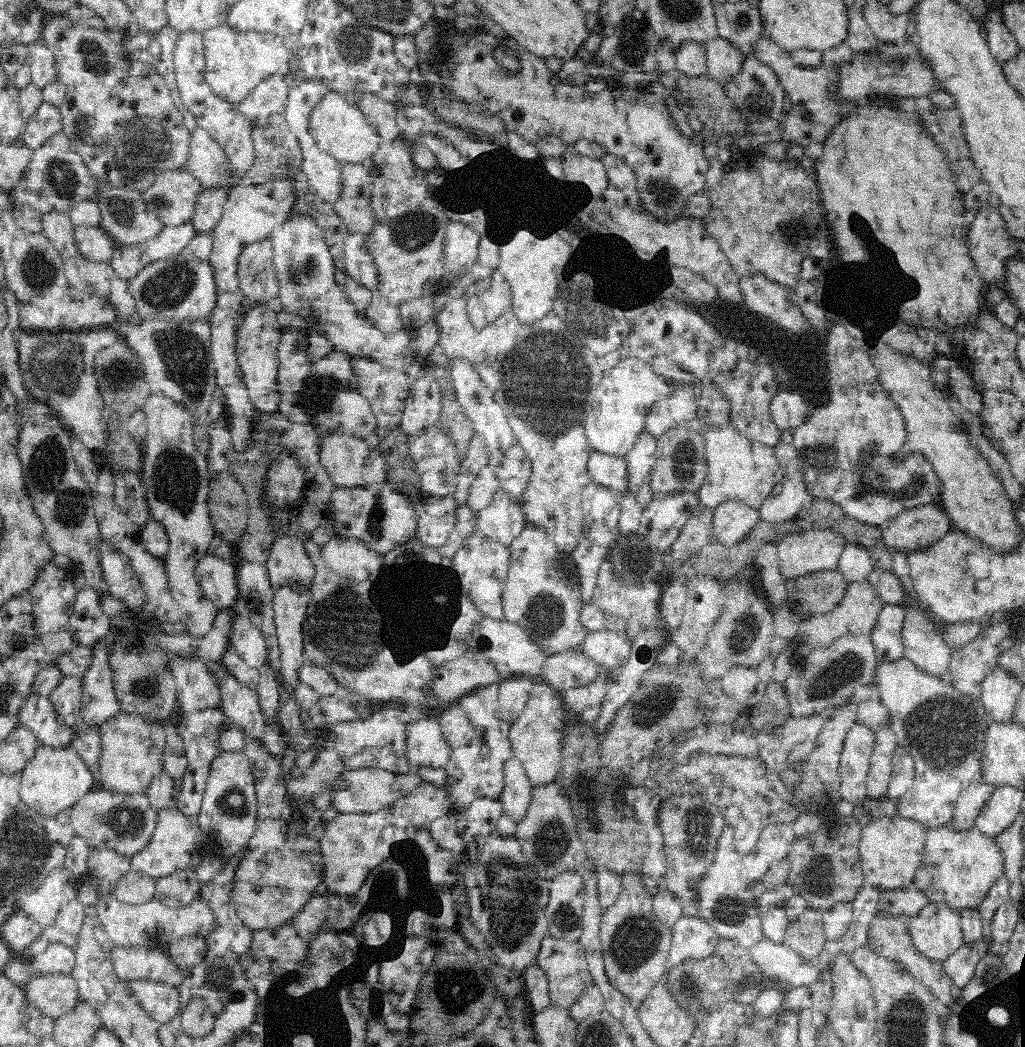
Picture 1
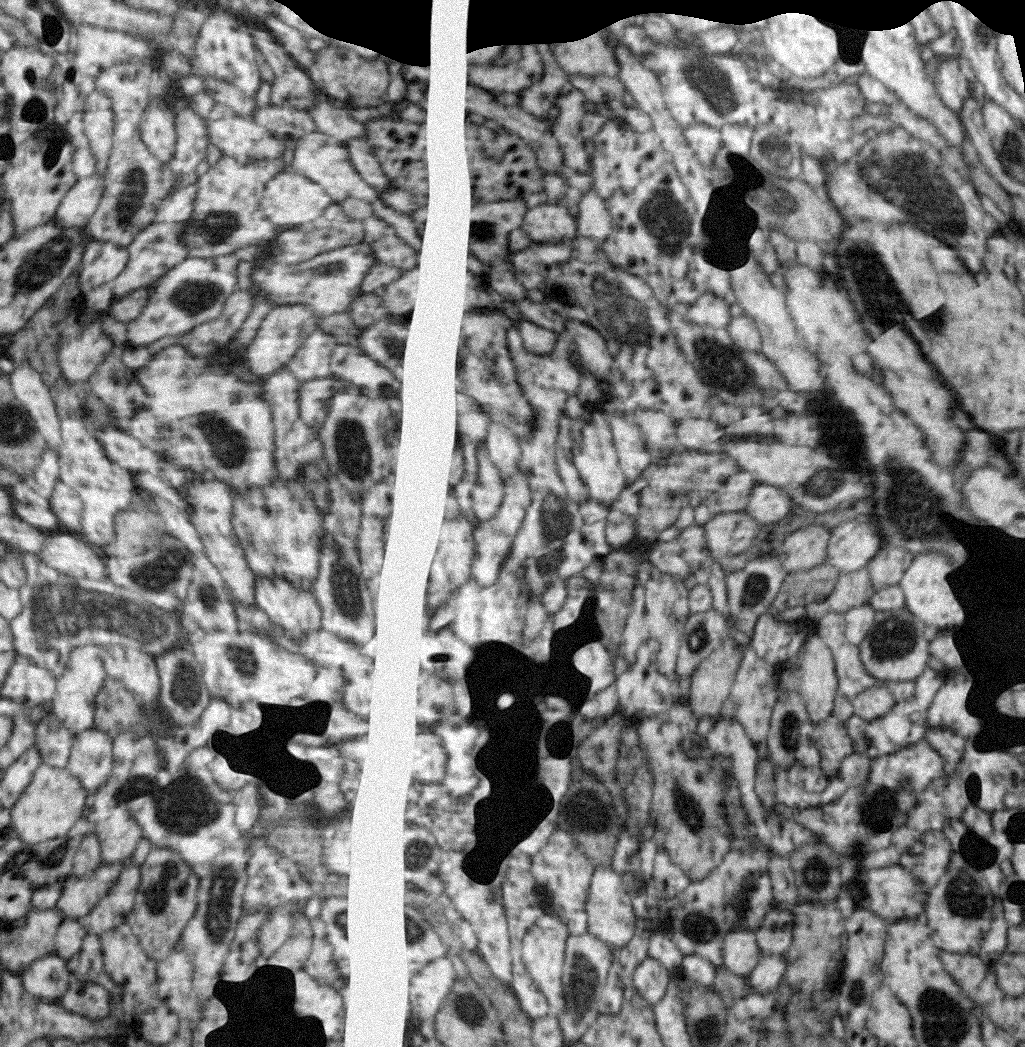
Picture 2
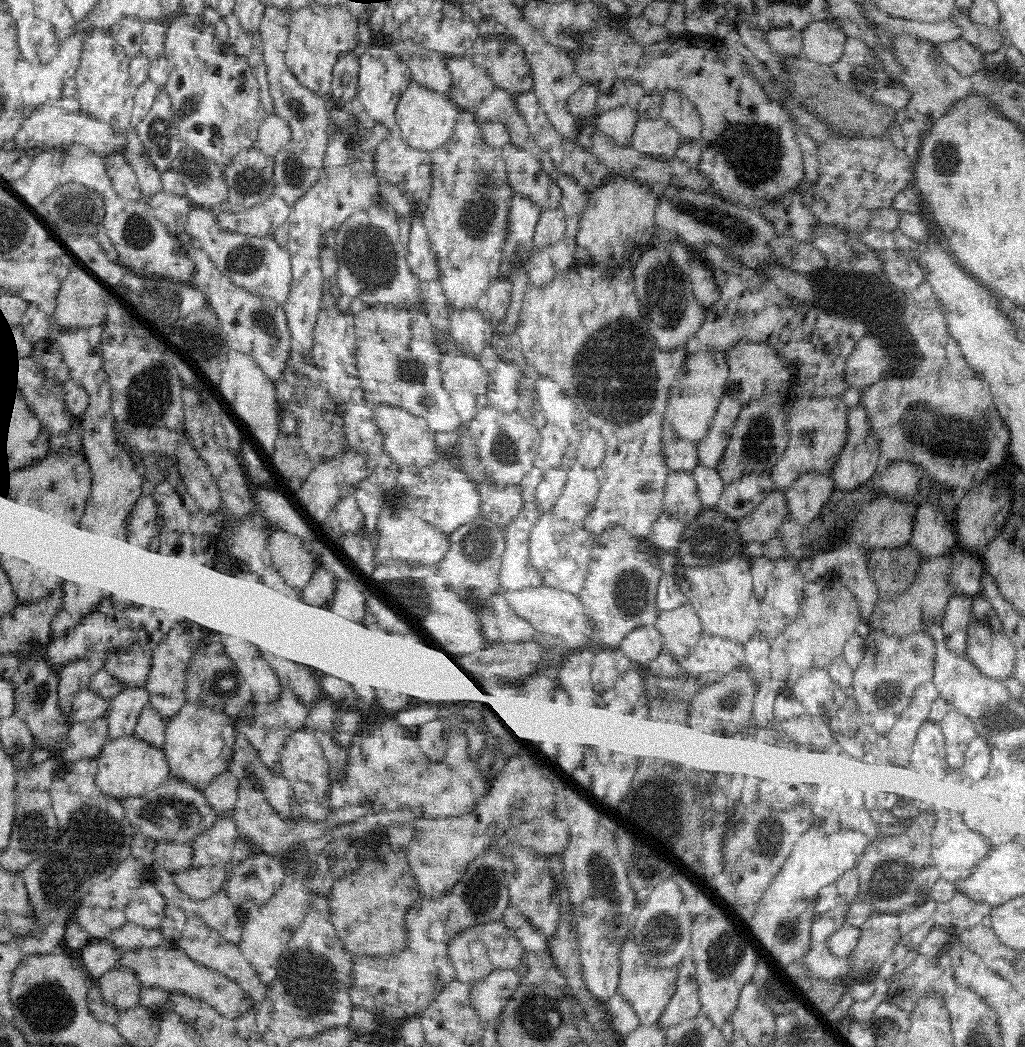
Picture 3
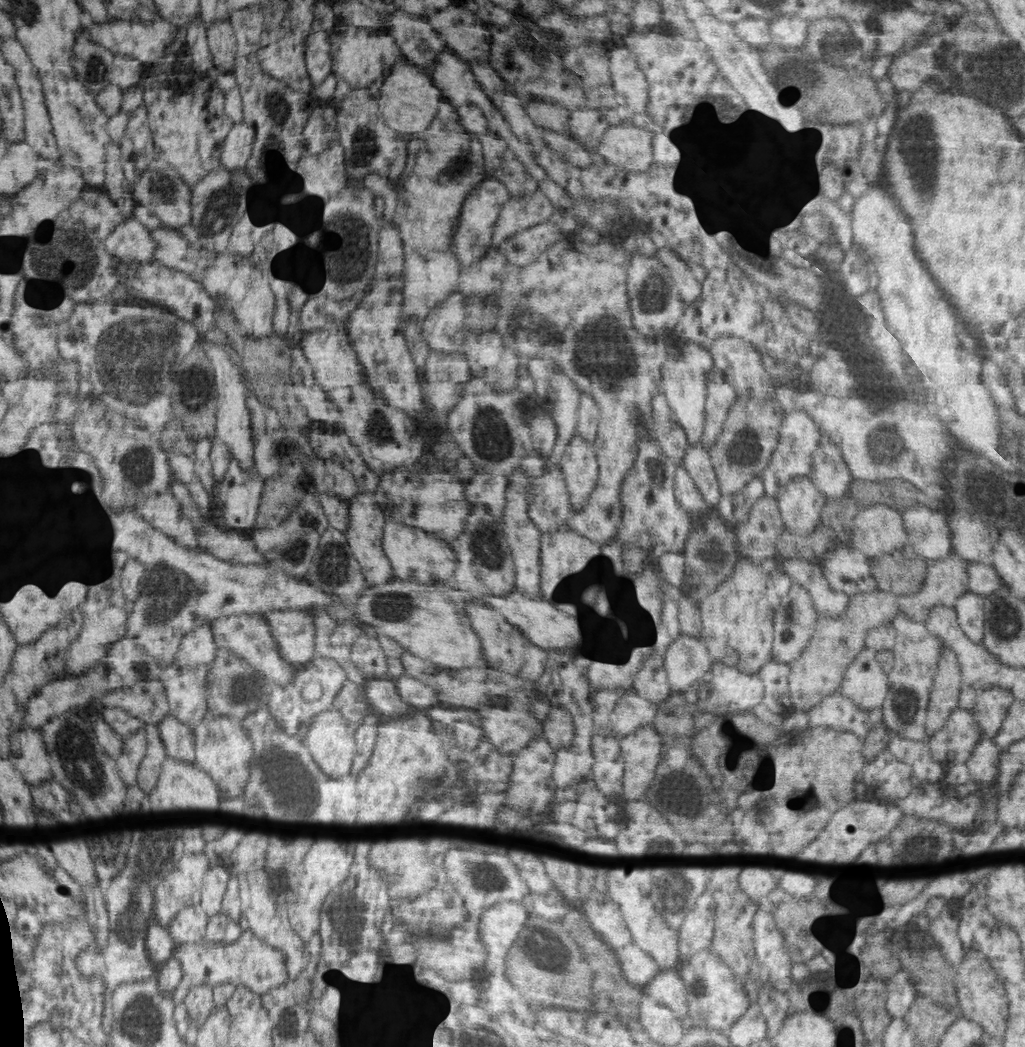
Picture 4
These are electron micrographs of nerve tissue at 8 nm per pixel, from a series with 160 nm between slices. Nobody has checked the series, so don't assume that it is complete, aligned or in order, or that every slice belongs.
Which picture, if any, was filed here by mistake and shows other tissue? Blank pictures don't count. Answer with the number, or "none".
none

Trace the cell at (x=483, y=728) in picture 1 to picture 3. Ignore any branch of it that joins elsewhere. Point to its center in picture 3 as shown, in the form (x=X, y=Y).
(x=577, y=679)

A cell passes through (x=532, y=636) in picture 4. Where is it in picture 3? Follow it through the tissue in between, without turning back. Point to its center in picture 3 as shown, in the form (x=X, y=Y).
(x=554, y=612)

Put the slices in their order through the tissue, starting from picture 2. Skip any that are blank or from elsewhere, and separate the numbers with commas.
2, 4, 3, 1

